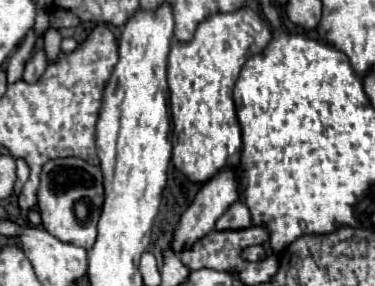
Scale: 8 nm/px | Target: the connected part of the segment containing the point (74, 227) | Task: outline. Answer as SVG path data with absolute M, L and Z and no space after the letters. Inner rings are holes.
M77 157L51 159L43 165L41 185L37 191L37 205L41 211L43 227L63 243L71 243L83 249L91 249L97 239L97 221L103 207L103 175L95 165ZM93 179L93 185L91 185ZM93 201L93 213L91 211Z

